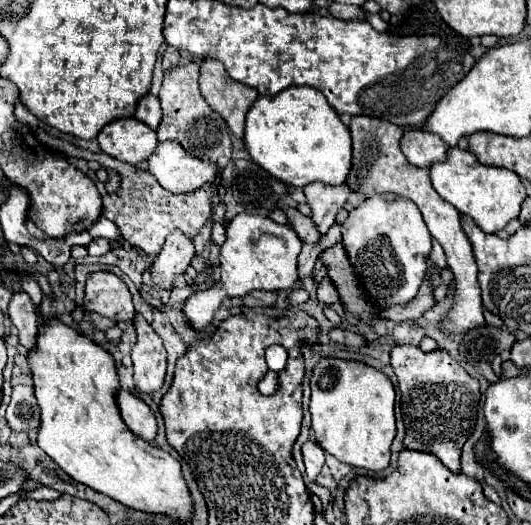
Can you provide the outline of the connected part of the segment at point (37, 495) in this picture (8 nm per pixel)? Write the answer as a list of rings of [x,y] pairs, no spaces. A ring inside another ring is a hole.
[[[41,486],[41,488],[37,488],[37,490],[33,490],[33,492],[27,494],[27,498],[33,498],[33,500],[57,500],[61,496],[63,494],[59,494],[57,490],[51,490],[47,486]]]

